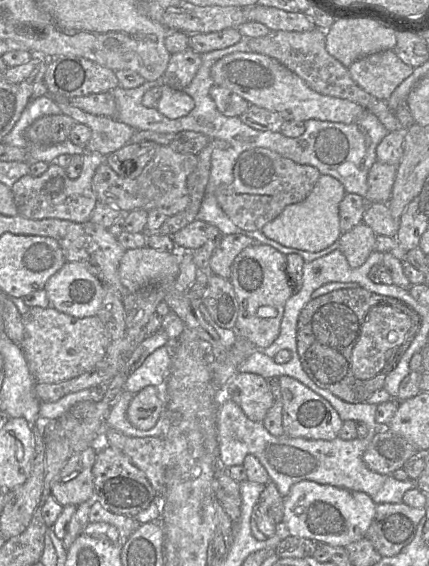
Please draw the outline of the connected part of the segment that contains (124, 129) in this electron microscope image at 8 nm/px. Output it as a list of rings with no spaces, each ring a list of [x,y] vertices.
[[[65,104],[57,105],[64,110],[63,114],[91,129],[92,134],[86,145],[86,151],[99,152],[103,156],[108,156],[128,144],[132,135],[136,132],[134,128],[116,118],[94,115]]]

